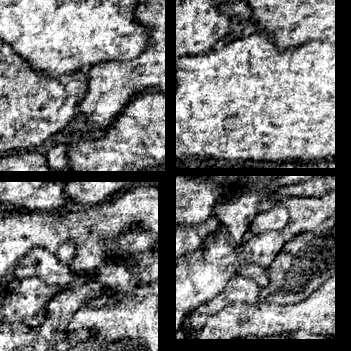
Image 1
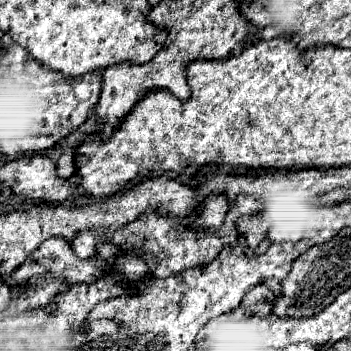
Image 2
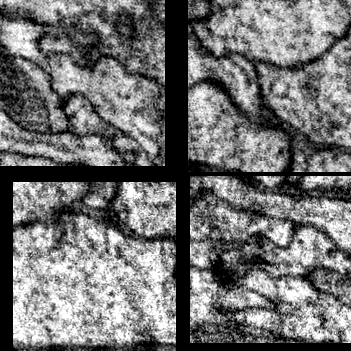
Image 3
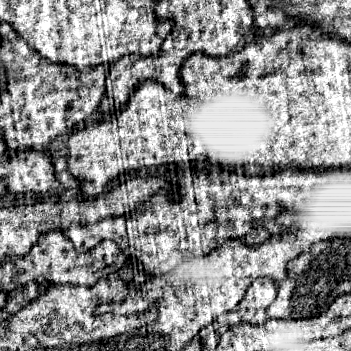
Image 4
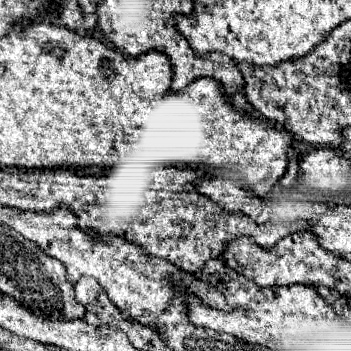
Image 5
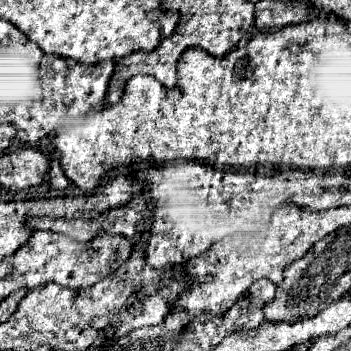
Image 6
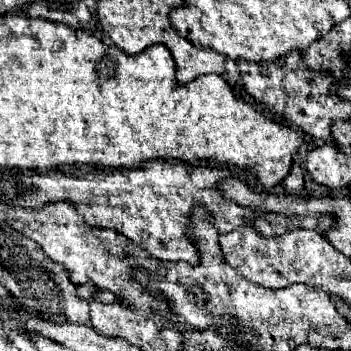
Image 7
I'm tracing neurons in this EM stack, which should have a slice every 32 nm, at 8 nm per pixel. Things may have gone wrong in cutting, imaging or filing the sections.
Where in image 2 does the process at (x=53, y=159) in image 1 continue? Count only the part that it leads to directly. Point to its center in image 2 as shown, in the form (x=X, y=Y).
(x=65, y=165)

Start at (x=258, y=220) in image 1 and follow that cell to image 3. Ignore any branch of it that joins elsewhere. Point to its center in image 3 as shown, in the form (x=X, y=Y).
(x=48, y=45)

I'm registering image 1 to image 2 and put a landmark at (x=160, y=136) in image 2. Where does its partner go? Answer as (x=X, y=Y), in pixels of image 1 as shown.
(x=149, y=131)

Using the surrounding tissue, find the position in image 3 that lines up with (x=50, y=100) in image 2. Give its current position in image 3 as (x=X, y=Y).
(x=312, y=96)

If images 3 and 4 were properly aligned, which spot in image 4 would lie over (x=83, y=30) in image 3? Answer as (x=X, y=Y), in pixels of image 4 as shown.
(x=256, y=215)

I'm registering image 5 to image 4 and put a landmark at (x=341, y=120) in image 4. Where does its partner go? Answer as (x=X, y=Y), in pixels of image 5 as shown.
(x=9, y=120)

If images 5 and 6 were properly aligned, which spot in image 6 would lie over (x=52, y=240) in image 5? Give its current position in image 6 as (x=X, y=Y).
(x=298, y=240)

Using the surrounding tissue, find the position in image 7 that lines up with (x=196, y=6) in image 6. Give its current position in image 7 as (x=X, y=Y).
(x=154, y=6)

